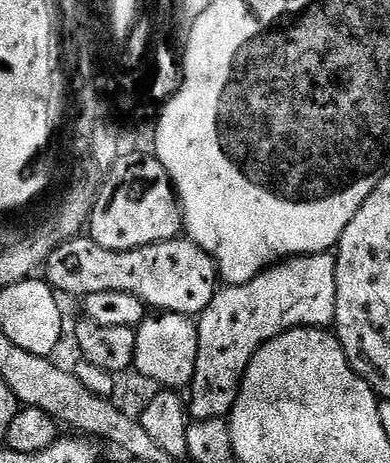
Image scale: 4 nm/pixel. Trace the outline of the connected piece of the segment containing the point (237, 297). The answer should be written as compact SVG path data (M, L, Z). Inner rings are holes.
M331 253L298 254L283 259L254 276L246 284L225 285L217 289L214 300L199 314L197 364L187 399L189 415L195 420L227 419L236 403L236 391L244 379L252 357L270 340L299 326L328 328L336 321L336 259Z

